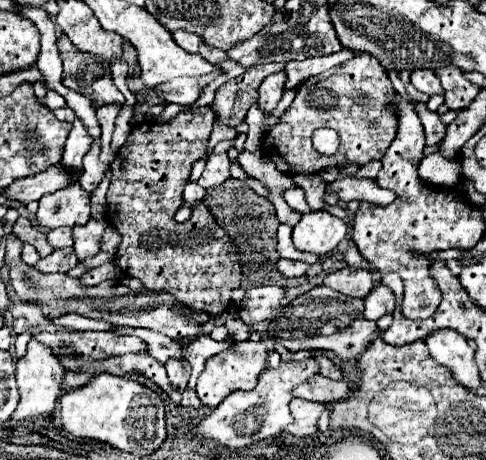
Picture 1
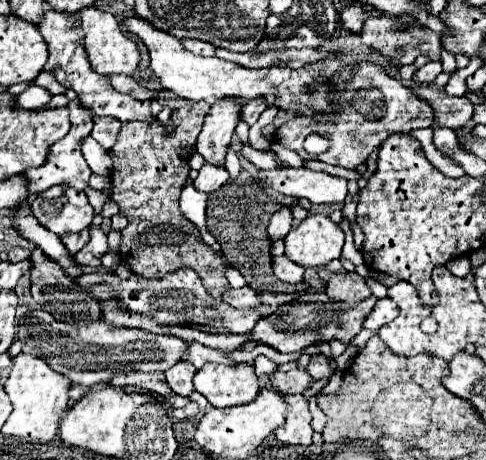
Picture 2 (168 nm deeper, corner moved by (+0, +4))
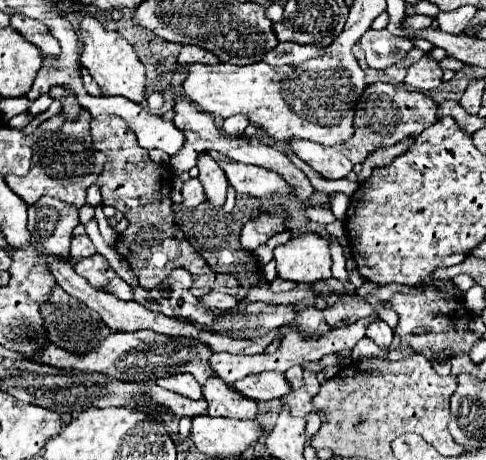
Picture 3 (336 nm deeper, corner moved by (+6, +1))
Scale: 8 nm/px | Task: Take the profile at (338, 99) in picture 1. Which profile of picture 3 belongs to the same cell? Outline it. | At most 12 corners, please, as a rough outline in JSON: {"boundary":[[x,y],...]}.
{"boundary":[[372,84],[340,146],[294,140],[294,154],[328,180],[346,178],[378,148],[438,120],[420,92]]}

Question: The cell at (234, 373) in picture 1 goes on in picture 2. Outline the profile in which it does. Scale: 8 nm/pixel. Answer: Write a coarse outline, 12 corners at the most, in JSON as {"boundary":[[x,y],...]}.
{"boundary":[[206,363],[194,389],[212,407],[254,401],[252,363]]}

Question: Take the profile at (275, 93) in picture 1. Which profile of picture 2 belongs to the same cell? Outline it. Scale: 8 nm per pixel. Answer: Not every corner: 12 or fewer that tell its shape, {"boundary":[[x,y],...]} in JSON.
{"boundary":[[250,99],[242,107],[242,119],[254,125],[266,109],[264,99]]}

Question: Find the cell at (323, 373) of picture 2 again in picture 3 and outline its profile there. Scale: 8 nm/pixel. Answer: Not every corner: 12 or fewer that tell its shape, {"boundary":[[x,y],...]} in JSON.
{"boundary":[[292,366],[284,372],[290,388],[304,384],[302,368]]}

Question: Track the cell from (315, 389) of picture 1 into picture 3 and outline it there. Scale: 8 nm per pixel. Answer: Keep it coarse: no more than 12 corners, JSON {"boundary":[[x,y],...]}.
{"boundary":[[252,374],[230,388],[252,400],[290,392],[284,374]]}

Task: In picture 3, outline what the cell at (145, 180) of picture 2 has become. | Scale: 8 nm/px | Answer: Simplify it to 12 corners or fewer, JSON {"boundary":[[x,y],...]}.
{"boundary":[[118,116],[92,120],[102,204],[130,222],[116,250],[152,290],[174,268],[196,298],[248,290],[176,228],[172,172]]}

